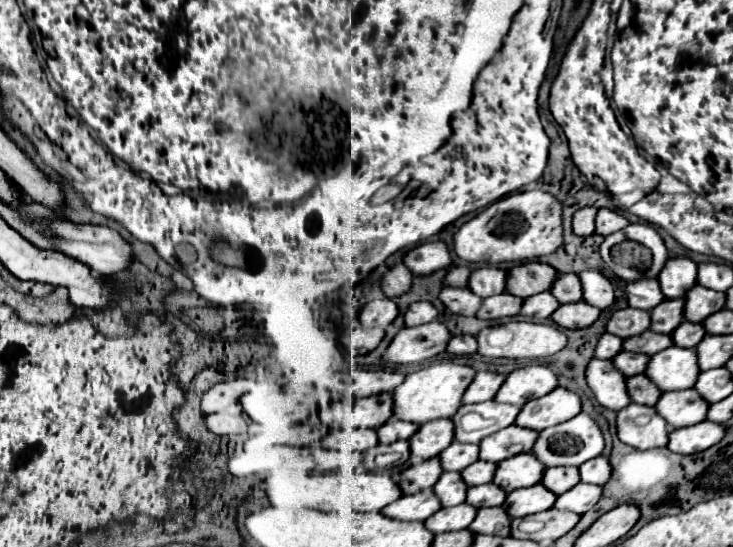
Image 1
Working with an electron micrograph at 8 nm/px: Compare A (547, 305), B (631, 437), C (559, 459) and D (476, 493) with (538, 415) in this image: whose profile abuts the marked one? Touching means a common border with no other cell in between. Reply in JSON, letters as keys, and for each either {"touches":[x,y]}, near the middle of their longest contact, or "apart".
{"A":"apart","B":"apart","C":{"touches":[560,422]},"D":"apart"}

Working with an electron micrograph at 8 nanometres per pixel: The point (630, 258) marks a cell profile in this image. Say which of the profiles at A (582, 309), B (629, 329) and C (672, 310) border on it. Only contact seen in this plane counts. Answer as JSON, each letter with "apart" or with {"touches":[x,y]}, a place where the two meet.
{"A":"apart","B":"apart","C":"apart"}

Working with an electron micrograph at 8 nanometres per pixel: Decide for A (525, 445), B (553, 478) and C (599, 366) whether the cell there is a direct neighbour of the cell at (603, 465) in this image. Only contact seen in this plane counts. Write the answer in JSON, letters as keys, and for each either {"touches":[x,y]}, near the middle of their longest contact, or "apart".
{"A":"apart","B":{"touches":[578,473]},"C":"apart"}

